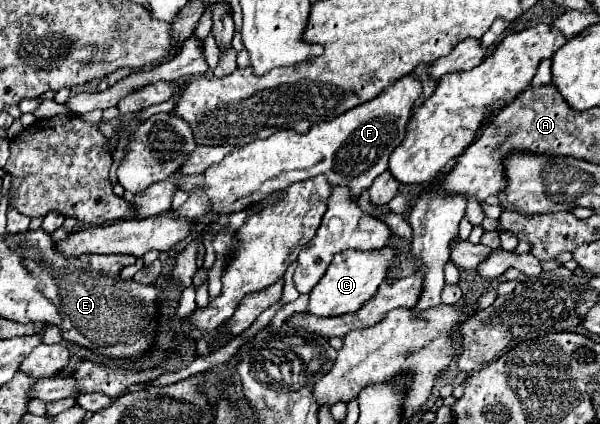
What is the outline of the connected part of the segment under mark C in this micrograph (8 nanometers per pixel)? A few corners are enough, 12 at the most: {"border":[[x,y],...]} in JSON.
{"border":[[392,246],[334,256],[308,312],[356,312],[398,262]]}

